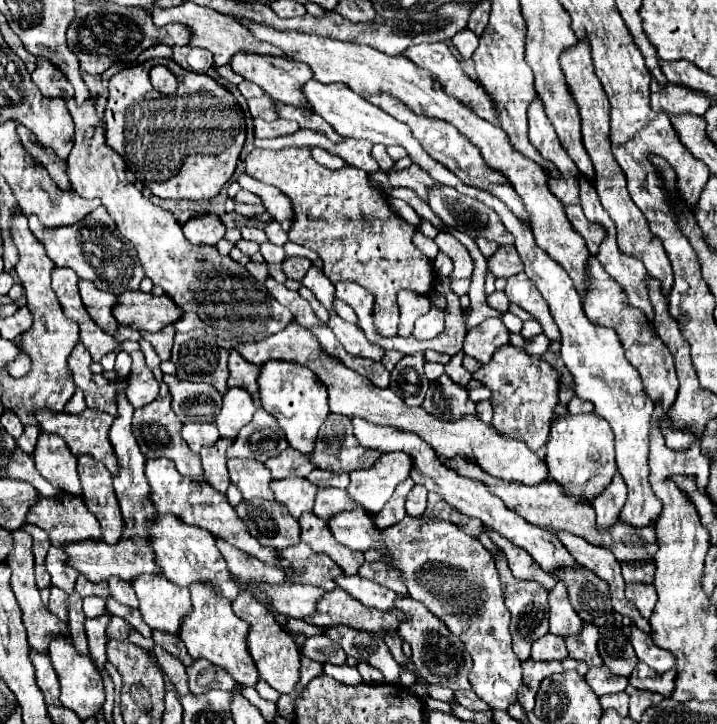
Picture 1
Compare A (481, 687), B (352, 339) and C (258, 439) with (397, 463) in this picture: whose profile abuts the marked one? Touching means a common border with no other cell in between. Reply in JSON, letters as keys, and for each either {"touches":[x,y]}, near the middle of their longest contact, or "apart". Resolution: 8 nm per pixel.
{"A":{"touches":[362,509]},"B":"apart","C":"apart"}

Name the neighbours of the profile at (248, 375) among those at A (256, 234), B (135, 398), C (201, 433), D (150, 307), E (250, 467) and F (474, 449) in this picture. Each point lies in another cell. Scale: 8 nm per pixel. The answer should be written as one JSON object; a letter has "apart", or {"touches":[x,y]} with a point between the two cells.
{"A":"apart","B":"apart","C":"apart","D":"apart","E":"apart","F":{"touches":[245,358]}}

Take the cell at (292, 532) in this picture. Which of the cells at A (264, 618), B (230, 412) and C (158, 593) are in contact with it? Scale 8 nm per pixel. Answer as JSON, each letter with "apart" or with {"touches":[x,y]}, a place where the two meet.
{"A":"apart","B":"apart","C":"apart"}

